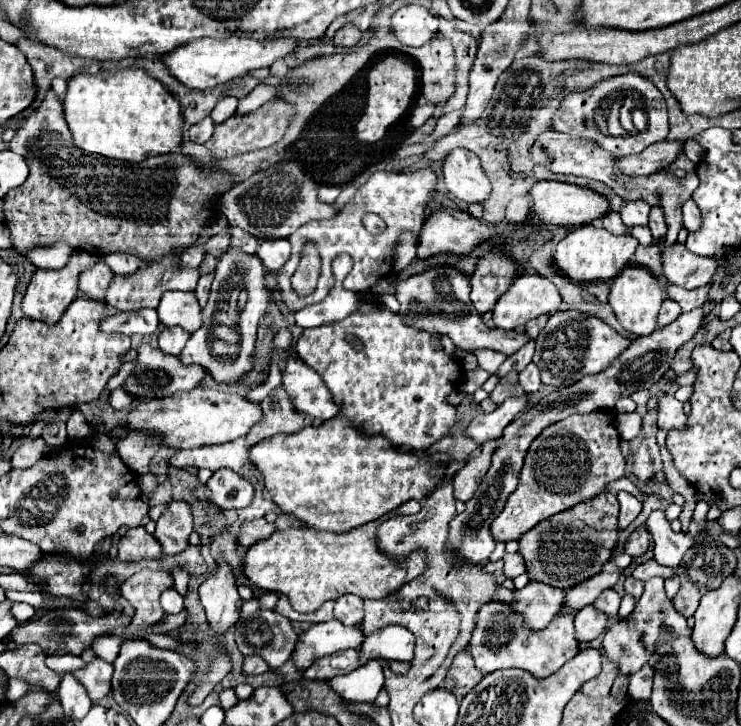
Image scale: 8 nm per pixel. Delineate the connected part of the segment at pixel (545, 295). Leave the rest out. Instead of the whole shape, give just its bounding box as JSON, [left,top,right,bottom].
[492,274,560,330]

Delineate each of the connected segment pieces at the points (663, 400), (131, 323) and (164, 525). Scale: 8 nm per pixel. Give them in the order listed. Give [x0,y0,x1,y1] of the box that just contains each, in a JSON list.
[[658,394,688,430],[100,308,158,336],[154,500,192,556]]

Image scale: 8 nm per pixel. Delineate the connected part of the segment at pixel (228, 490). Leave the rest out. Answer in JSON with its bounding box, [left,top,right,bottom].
[208,468,254,510]

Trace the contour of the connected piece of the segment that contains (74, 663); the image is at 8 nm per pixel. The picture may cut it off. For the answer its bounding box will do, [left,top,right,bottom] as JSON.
[46,654,86,674]

